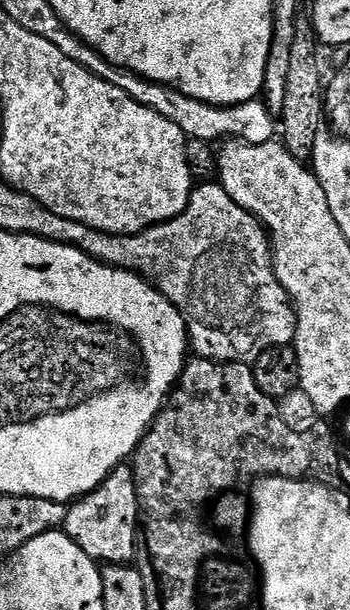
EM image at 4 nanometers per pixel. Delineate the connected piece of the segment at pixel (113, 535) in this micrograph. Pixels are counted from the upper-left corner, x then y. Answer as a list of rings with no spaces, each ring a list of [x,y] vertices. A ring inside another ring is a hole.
[[[127,463],[118,465],[92,493],[70,502],[61,529],[96,563],[132,564],[135,561],[135,541],[139,537],[139,500],[134,468]]]

